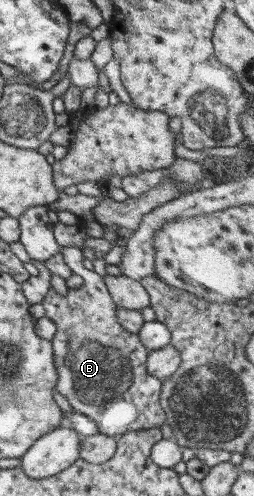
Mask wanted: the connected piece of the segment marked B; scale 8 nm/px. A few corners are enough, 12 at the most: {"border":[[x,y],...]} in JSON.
{"border":[[93,271],[39,305],[54,389],[111,437],[165,423],[148,351]]}

